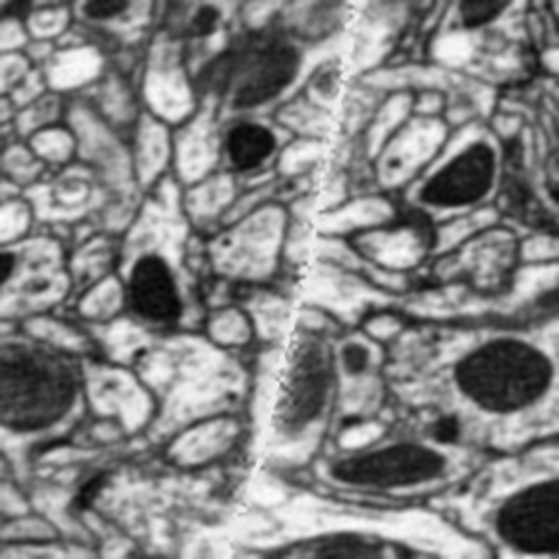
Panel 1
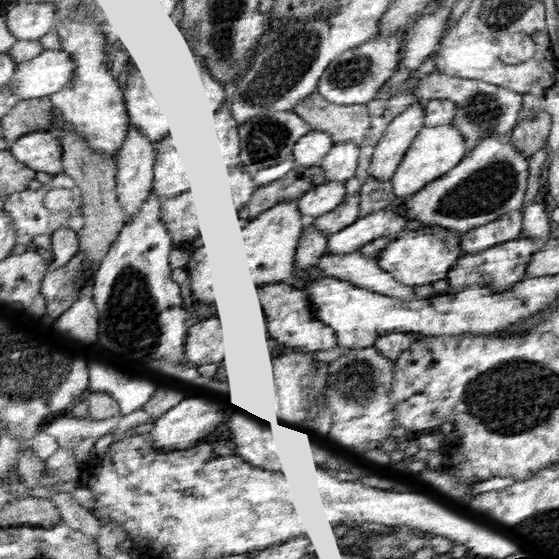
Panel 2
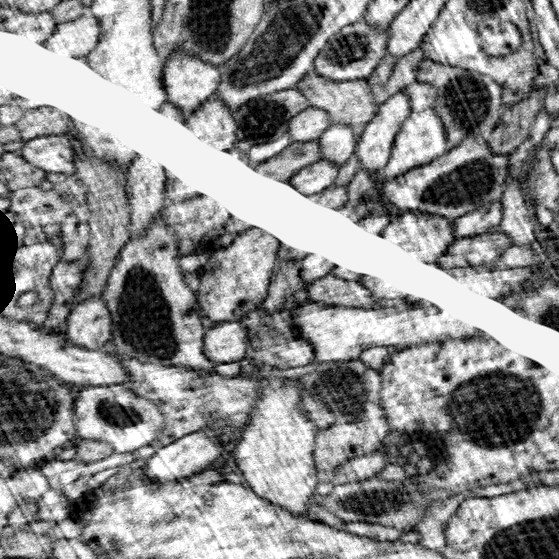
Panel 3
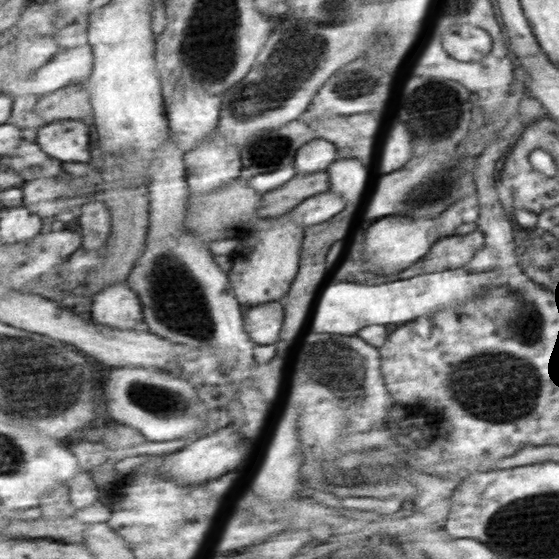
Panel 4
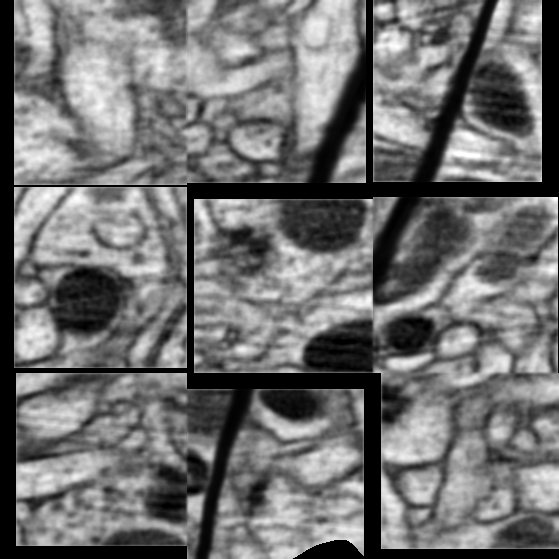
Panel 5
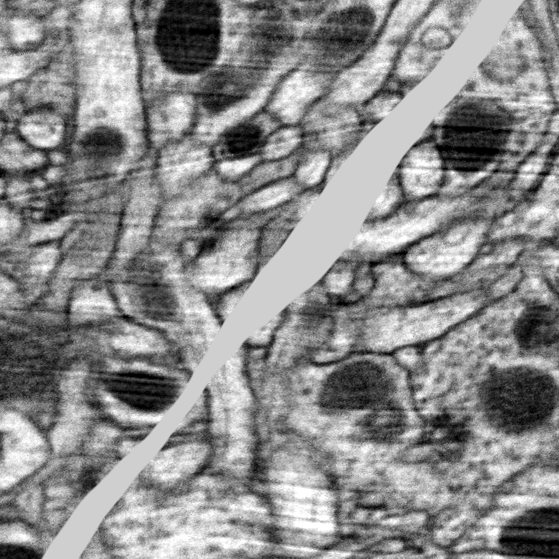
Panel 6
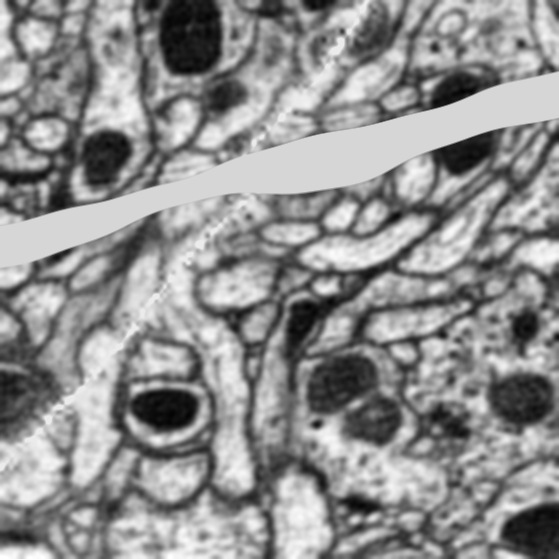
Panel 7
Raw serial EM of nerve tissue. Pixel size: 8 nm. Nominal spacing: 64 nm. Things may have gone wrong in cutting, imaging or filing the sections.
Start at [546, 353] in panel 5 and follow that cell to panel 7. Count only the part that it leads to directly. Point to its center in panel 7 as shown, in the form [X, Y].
[377, 215]

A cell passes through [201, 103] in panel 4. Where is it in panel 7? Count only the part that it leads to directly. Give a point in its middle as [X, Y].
[176, 126]

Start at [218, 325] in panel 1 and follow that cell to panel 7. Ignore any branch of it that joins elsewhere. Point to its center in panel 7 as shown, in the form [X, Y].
[255, 326]

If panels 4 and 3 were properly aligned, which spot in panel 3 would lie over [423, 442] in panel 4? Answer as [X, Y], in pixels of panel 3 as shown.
[424, 467]

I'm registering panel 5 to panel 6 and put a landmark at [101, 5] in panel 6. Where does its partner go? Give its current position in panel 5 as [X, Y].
[327, 22]

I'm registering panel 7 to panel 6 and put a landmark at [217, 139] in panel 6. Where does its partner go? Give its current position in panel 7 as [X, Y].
[221, 144]

